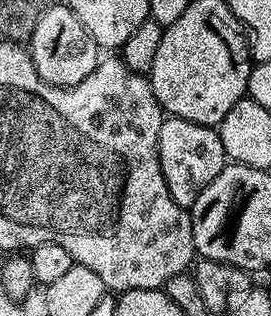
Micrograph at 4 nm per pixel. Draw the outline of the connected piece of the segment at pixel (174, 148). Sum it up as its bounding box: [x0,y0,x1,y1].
[159,117,228,209]

